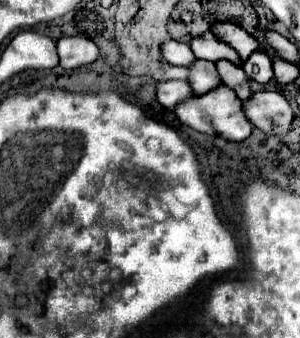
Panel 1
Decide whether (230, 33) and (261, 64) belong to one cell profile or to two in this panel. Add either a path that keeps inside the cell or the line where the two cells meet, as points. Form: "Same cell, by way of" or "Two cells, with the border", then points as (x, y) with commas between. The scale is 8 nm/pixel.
Two cells, with the border (242, 62), (246, 61), (254, 52), (263, 51)

